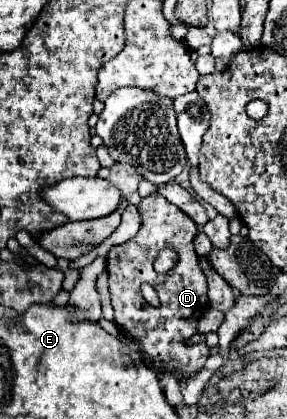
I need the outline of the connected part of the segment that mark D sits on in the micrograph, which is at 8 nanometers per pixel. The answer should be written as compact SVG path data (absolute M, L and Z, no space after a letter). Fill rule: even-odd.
M158 193L144 197L138 205L142 227L126 243L116 245L108 253L108 275L110 275L110 293L114 305L114 323L118 329L140 345L142 359L150 363L156 373L174 371L180 377L192 377L204 369L204 363L210 355L206 343L186 347L182 341L198 333L198 319L208 311L208 287L202 267L198 265L198 255L194 251L194 237L198 233L196 223L176 209L176 205L164 201ZM172 247L178 251L180 259L174 269L168 273L154 271L154 259L160 249ZM142 283L148 283L156 289L160 305L152 307L142 297Z

